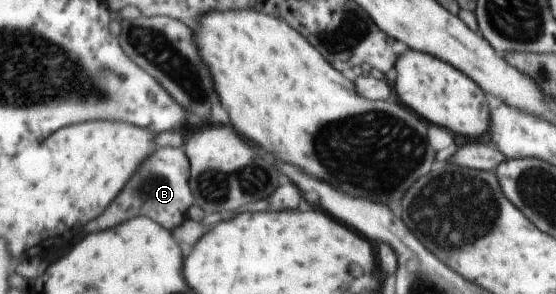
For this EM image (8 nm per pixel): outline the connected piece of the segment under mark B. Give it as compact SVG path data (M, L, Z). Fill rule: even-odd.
M158 146L154 155L138 169L138 173L134 173L130 185L126 185L126 189L122 191L122 197L118 197L118 201L114 201L114 205L110 205L110 209L102 217L98 217L98 221L92 221L88 225L90 233L112 229L142 215L154 219L171 232L189 219L189 211L195 199L191 188L191 163L188 157L184 157L184 151L183 148Z

